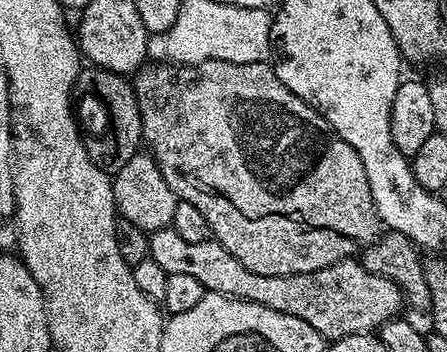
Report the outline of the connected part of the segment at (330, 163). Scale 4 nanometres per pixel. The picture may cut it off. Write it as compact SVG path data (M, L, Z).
M205 60L198 62L196 66L181 66L173 62L156 62L147 64L134 75L133 85L137 104L141 108L141 128L143 129L143 141L146 149L151 149L155 162L159 165L158 177L164 187L178 201L187 202L187 182L191 186L199 186L201 192L211 194L215 198L221 198L229 202L235 212L241 214L241 218L281 218L297 226L301 232L315 232L315 230L327 230L331 228L349 232L359 238L367 238L365 247L370 245L381 234L379 213L373 204L373 192L369 192L369 176L365 176L365 164L361 156L345 140L341 140L339 133L325 121L322 114L311 107L308 102L301 100L277 76L274 65L267 62L250 62L249 64L237 64L236 62L222 62L221 60Z

